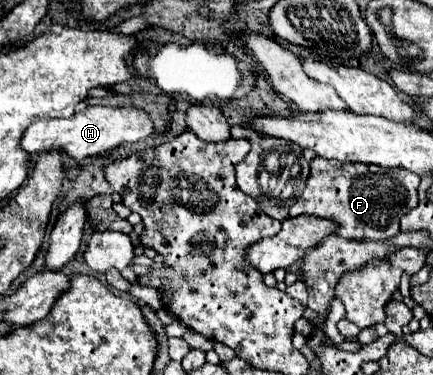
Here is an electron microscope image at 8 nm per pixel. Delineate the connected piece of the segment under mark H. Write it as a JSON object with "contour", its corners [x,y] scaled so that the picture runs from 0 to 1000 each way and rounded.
{"contour":[[[203,283],[194,299],[176,299],[162,315],[125,315],[92,320],[60,341],[51,357],[51,400],[65,411],[79,405],[152,405],[171,427],[189,427],[203,416],[240,411],[268,395],[282,379],[319,379],[356,352],[356,331],[337,299],[323,288],[245,288],[245,283]]]}

